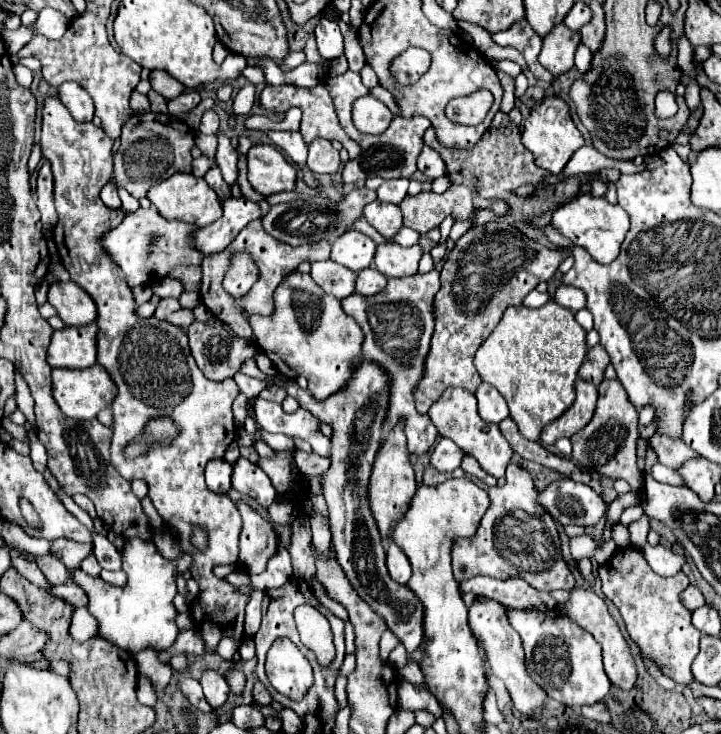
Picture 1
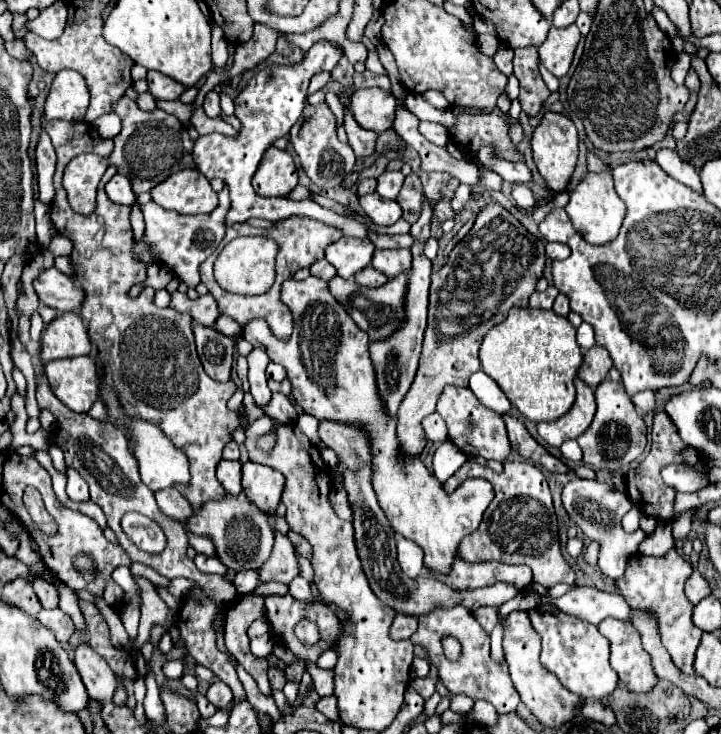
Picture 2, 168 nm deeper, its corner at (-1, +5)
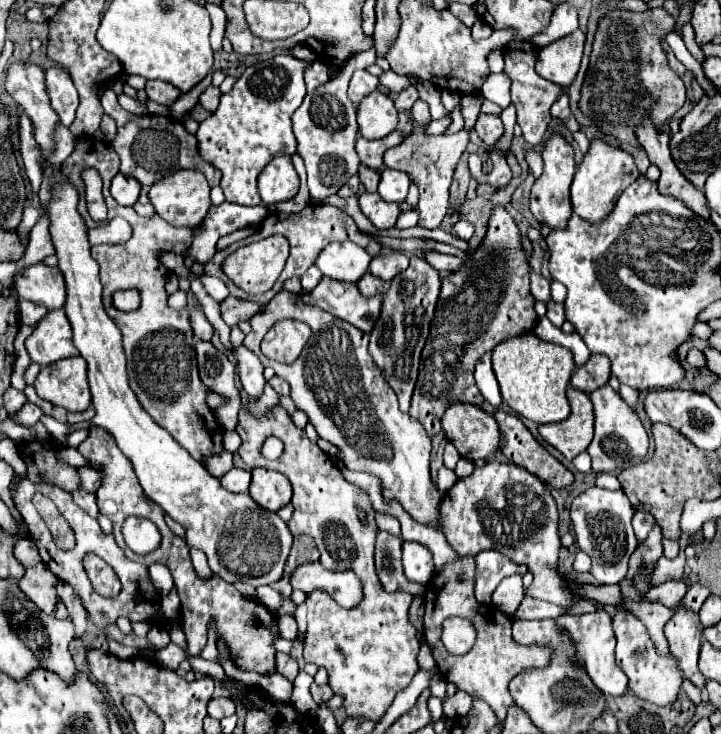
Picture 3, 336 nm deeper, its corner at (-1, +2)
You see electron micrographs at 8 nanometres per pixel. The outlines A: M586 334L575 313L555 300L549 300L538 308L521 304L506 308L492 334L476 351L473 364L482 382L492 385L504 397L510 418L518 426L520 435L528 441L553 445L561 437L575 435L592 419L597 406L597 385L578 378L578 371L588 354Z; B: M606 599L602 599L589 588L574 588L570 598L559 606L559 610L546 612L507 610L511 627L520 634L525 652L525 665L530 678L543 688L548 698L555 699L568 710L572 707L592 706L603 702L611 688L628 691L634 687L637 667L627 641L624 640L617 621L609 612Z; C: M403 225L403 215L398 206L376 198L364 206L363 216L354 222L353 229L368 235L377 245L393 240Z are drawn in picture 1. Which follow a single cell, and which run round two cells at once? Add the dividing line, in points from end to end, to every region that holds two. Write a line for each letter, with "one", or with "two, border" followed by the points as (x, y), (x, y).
A: two, border (577, 377), (574, 382), (575, 396), (573, 403), (541, 431), (540, 442)
B: two, border (559, 610), (585, 629), (600, 645), (603, 668), (612, 686)
C: two, border (363, 215), (364, 219), (380, 235), (387, 239)

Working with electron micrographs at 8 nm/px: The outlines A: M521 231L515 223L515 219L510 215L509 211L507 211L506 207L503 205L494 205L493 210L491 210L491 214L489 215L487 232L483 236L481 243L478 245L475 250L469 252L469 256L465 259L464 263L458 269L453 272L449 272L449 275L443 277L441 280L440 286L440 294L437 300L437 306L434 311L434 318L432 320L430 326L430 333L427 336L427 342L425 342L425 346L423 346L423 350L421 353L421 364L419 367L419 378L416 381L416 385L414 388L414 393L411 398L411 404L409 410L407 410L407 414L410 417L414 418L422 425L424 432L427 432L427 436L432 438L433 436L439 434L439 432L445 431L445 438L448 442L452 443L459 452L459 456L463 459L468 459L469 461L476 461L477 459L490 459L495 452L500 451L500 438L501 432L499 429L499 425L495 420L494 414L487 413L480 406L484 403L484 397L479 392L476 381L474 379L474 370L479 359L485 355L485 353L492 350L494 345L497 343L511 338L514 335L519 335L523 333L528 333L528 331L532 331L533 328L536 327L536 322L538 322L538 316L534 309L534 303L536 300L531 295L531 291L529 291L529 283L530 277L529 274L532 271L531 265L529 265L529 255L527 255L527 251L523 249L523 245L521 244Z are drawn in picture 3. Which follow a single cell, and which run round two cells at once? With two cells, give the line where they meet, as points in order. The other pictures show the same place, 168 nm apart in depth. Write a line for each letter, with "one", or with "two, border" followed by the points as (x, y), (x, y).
A: two, border (479, 406), (470, 402), (453, 402), (442, 415), (442, 429)

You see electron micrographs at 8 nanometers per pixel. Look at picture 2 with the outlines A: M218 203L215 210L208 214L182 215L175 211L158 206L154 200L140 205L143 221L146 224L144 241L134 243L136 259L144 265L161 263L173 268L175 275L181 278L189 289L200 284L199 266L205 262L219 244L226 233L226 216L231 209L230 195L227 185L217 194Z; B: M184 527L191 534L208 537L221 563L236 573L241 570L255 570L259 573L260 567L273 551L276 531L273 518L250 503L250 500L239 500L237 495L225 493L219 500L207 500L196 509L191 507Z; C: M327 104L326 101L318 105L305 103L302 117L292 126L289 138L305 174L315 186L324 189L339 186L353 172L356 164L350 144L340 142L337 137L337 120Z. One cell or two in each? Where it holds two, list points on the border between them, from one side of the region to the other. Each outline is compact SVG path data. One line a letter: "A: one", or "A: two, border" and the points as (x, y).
A: one
B: one
C: one

